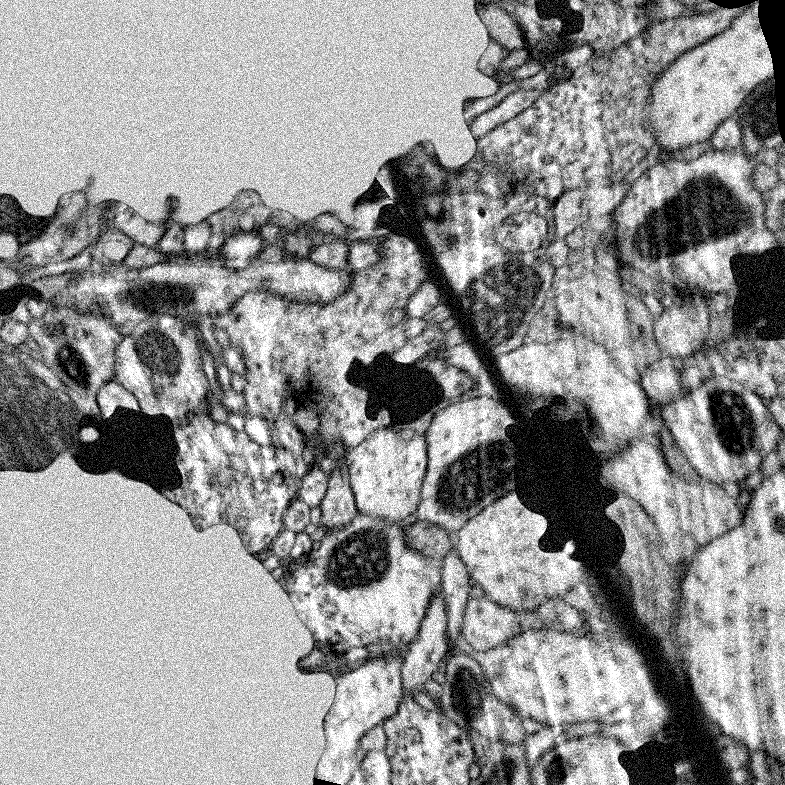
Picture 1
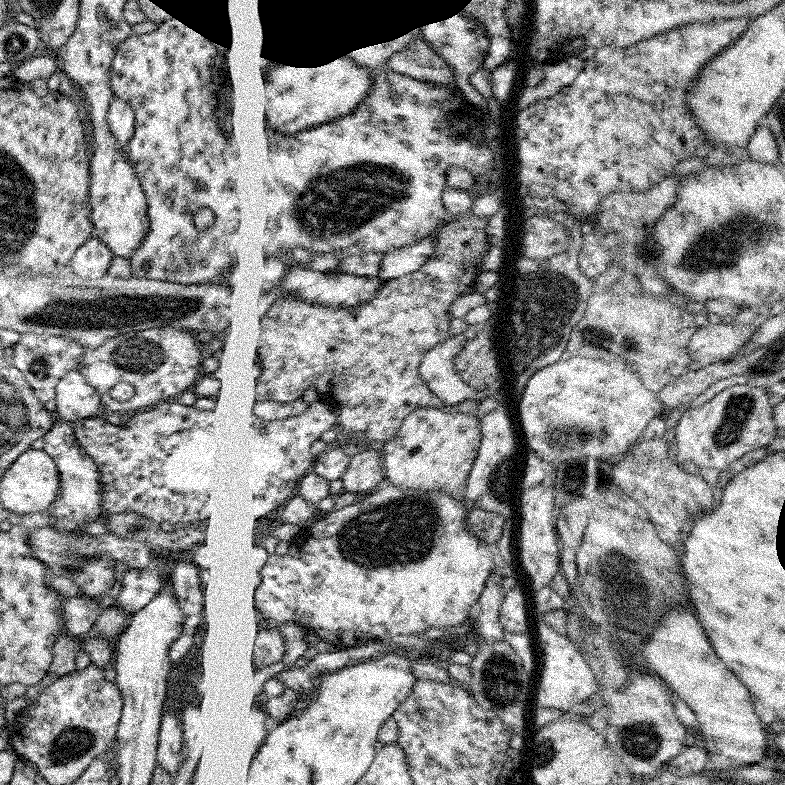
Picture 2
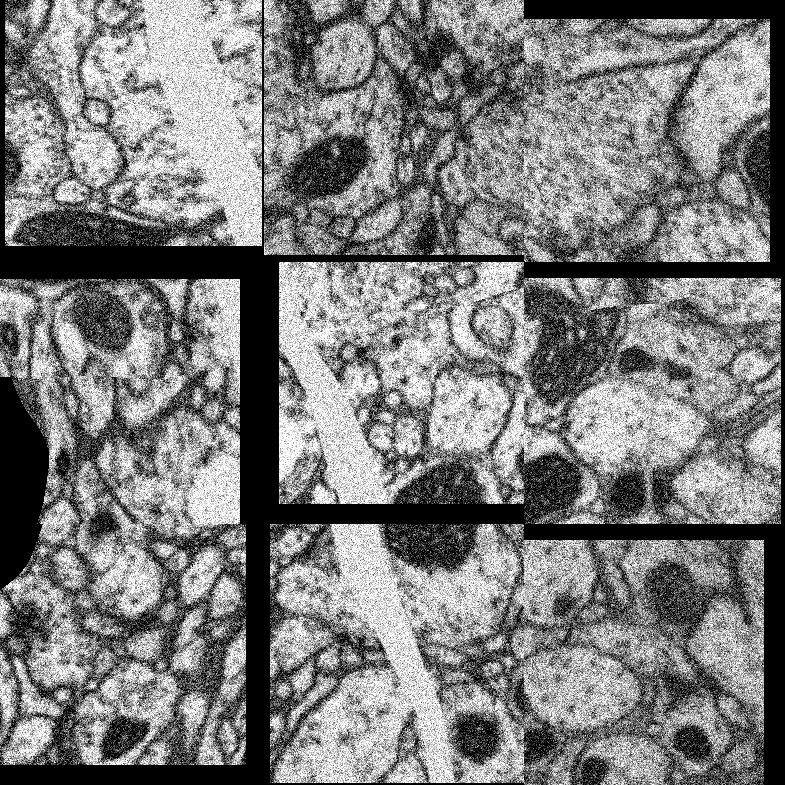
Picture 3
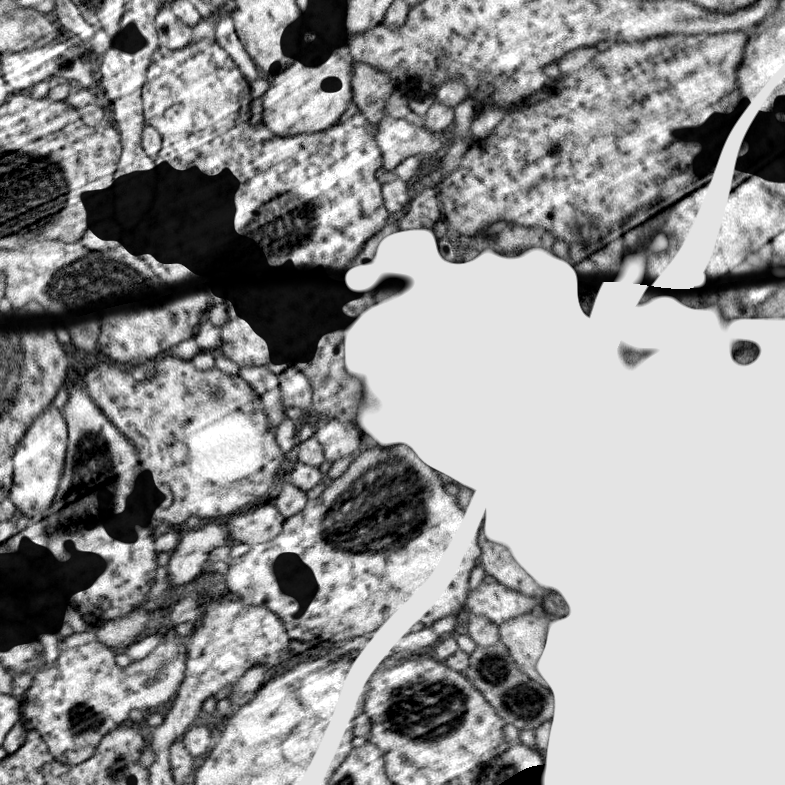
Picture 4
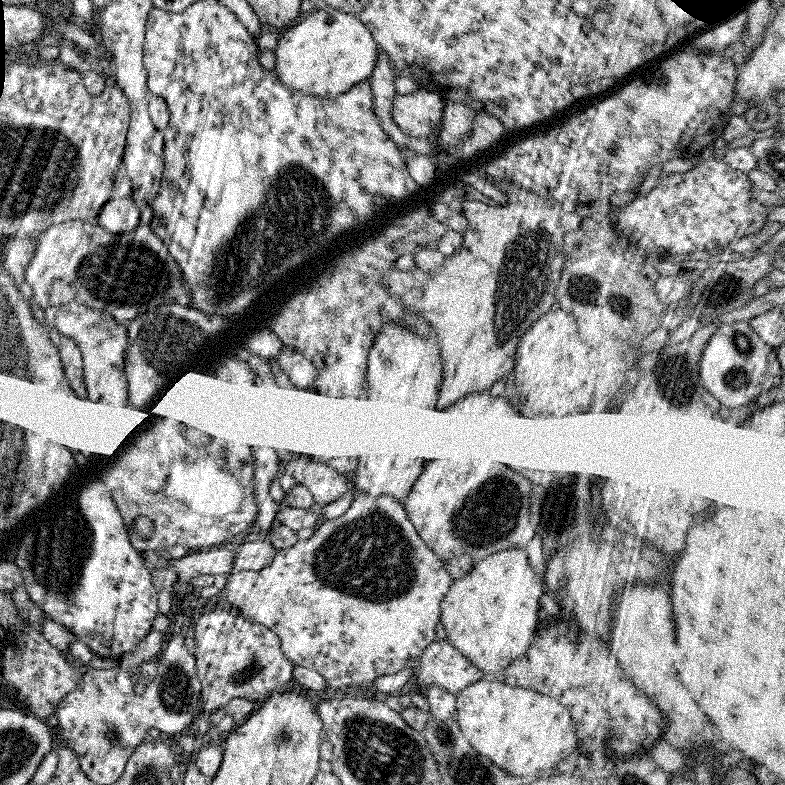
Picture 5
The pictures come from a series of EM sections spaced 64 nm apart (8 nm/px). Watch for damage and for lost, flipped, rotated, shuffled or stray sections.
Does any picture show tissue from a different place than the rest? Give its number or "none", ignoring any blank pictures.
none

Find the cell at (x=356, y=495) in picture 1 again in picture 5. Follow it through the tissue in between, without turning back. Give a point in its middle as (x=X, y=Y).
(x=403, y=386)

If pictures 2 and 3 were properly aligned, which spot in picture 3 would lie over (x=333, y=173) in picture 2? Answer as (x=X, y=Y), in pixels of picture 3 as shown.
(x=338, y=137)

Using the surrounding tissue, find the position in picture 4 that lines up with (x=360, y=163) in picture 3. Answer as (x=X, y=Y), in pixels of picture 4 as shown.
(x=333, y=207)

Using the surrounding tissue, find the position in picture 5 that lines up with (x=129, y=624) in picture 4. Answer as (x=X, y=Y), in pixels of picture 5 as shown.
(x=137, y=649)

